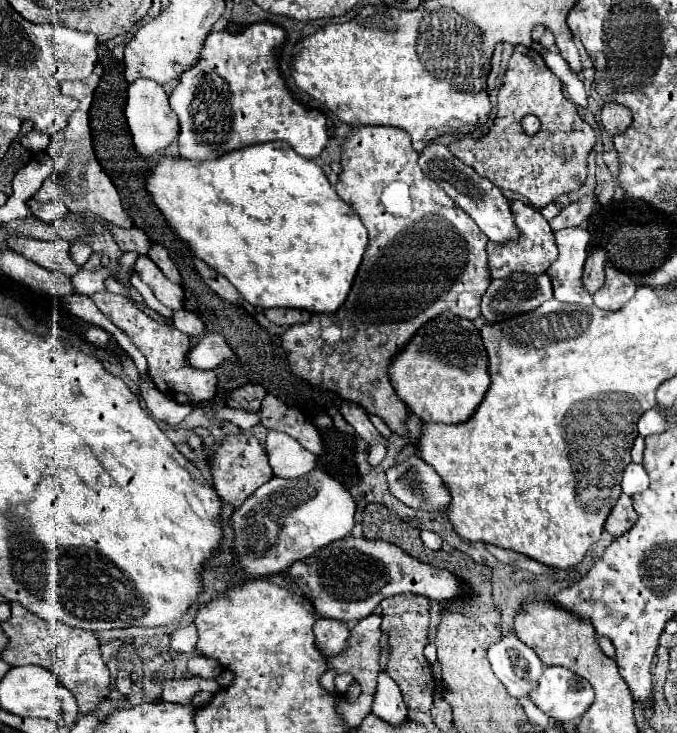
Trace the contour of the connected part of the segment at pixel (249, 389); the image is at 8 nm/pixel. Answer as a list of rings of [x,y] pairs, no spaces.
[[[244,385],[232,391],[226,397],[226,403],[230,409],[242,409],[248,413],[259,412],[264,395],[266,395],[266,389],[262,389],[260,385]]]

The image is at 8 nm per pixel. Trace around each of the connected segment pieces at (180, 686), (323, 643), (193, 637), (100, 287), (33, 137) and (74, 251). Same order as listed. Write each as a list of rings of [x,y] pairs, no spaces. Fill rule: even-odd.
[[[188,677],[188,679],[168,679],[162,685],[162,701],[166,703],[180,703],[180,705],[190,705],[192,697],[200,691],[210,691],[216,693],[220,687],[212,679],[202,679],[202,677]]]
[[[318,619],[314,623],[314,635],[316,635],[316,645],[326,657],[334,657],[340,651],[346,649],[350,629],[346,627],[344,621],[336,619]]]
[[[192,623],[186,625],[186,627],[176,627],[176,629],[170,633],[170,647],[172,647],[174,651],[192,653],[196,641],[198,641],[198,633],[196,633],[196,627],[194,627]]]
[[[100,267],[100,269],[94,269],[94,271],[78,271],[74,277],[72,277],[72,285],[74,285],[74,291],[80,293],[80,295],[92,295],[96,291],[104,291],[104,281],[108,277],[114,277],[112,271],[108,267]]]
[[[28,131],[28,135],[24,135],[24,147],[30,151],[44,151],[48,147],[46,143],[46,135],[42,131]]]
[[[78,241],[78,243],[74,243],[74,245],[70,247],[70,259],[72,259],[76,265],[80,265],[80,267],[90,259],[92,253],[94,253],[92,247],[90,247],[88,243],[84,243],[84,241]]]

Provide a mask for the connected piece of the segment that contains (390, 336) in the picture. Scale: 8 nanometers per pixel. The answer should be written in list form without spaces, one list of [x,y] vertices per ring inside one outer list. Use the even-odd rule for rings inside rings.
[[[354,127],[352,129],[352,133],[346,137],[346,141],[344,141],[344,145],[342,145],[342,157],[340,157],[340,165],[342,165],[342,171],[340,171],[340,175],[338,175],[338,185],[336,185],[336,193],[358,213],[358,217],[362,219],[362,223],[366,225],[366,229],[368,229],[368,239],[370,239],[370,243],[368,243],[368,249],[366,249],[366,253],[364,253],[364,259],[362,259],[362,265],[360,265],[360,273],[356,273],[356,279],[354,279],[354,289],[350,289],[350,293],[348,293],[348,301],[334,313],[334,319],[330,319],[330,315],[320,315],[320,313],[314,313],[312,315],[312,319],[308,321],[308,323],[300,323],[300,325],[292,325],[284,335],[282,335],[282,349],[288,353],[288,361],[290,361],[290,369],[292,369],[292,373],[296,373],[300,379],[306,379],[308,383],[312,383],[312,385],[318,385],[318,387],[326,387],[326,389],[332,389],[332,391],[336,391],[342,399],[348,399],[348,401],[354,401],[354,403],[358,403],[358,405],[362,405],[368,413],[372,413],[372,415],[378,415],[380,419],[384,419],[386,421],[386,425],[394,431],[394,433],[398,433],[398,435],[404,435],[404,421],[406,421],[406,405],[398,399],[398,395],[394,393],[394,389],[392,389],[392,385],[390,385],[390,379],[388,379],[388,371],[386,371],[386,367],[388,367],[388,363],[390,363],[390,359],[406,345],[406,341],[428,321],[428,319],[432,319],[432,317],[436,317],[436,315],[440,315],[440,313],[444,313],[444,311],[448,311],[448,313],[454,313],[454,315],[458,315],[458,317],[466,317],[466,319],[478,319],[480,317],[480,307],[478,307],[478,303],[480,303],[480,299],[482,299],[482,295],[486,293],[486,289],[488,289],[488,285],[490,285],[490,273],[488,273],[488,255],[486,255],[486,243],[488,243],[488,239],[486,239],[486,235],[482,235],[482,231],[478,231],[478,225],[444,193],[444,189],[436,183],[436,181],[432,181],[432,179],[428,179],[422,171],[420,171],[420,167],[418,167],[418,163],[416,163],[416,157],[418,153],[414,151],[414,147],[412,147],[412,141],[410,141],[410,137],[406,135],[406,131],[402,131],[402,129],[396,129],[396,127]],[[330,325],[338,325],[340,329],[342,329],[342,339],[336,343],[336,345],[328,345],[324,339],[322,339],[322,331],[326,329],[326,327],[330,327]]]

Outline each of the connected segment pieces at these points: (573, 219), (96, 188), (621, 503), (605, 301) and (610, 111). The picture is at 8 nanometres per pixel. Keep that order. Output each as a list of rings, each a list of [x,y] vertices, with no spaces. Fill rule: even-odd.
[[[590,197],[582,199],[582,203],[566,205],[554,219],[548,221],[552,231],[564,229],[564,227],[578,227],[578,225],[582,225],[584,219],[592,215],[592,205],[594,205],[594,201]]]
[[[64,81],[62,91],[78,97],[80,99],[80,109],[70,117],[66,129],[62,129],[60,133],[56,133],[50,139],[48,155],[54,159],[56,165],[54,165],[52,173],[46,177],[46,181],[42,183],[42,187],[38,189],[38,193],[34,195],[34,199],[42,201],[42,203],[58,199],[68,207],[70,213],[92,211],[92,213],[108,219],[110,223],[114,223],[118,227],[132,227],[128,215],[122,209],[120,195],[118,195],[112,179],[104,173],[104,169],[100,167],[100,163],[94,155],[92,135],[90,135],[90,125],[88,125],[88,107],[92,103],[90,85],[86,81]]]
[[[620,495],[618,503],[614,505],[614,509],[610,511],[608,519],[606,519],[606,525],[604,529],[612,535],[612,537],[620,537],[624,535],[626,531],[632,529],[632,525],[636,523],[638,515],[632,507],[632,499],[628,495]]]
[[[608,265],[606,267],[606,281],[592,295],[592,299],[594,299],[594,305],[604,311],[618,311],[634,297],[634,293],[636,293],[636,289],[634,289],[632,279],[626,273]]]
[[[606,103],[602,107],[602,113],[600,113],[600,123],[610,135],[618,135],[618,133],[624,133],[630,127],[632,115],[624,105]]]

